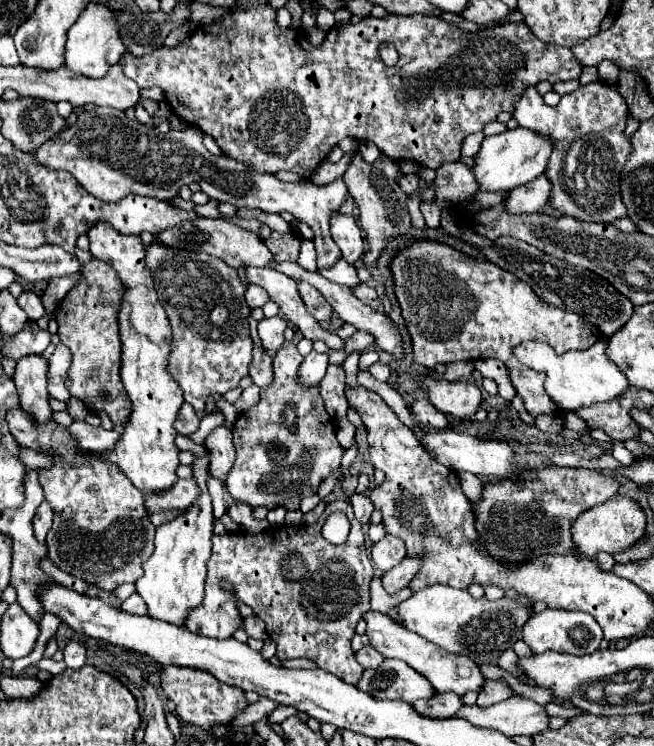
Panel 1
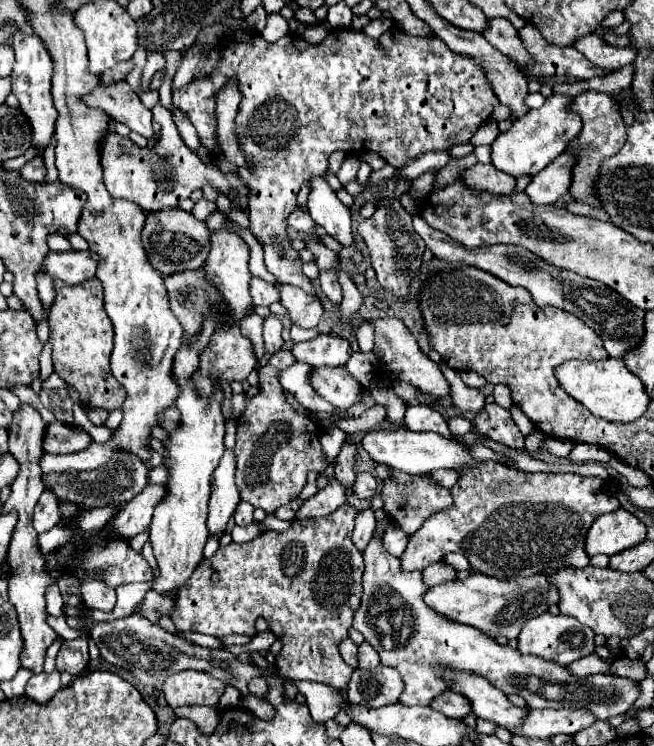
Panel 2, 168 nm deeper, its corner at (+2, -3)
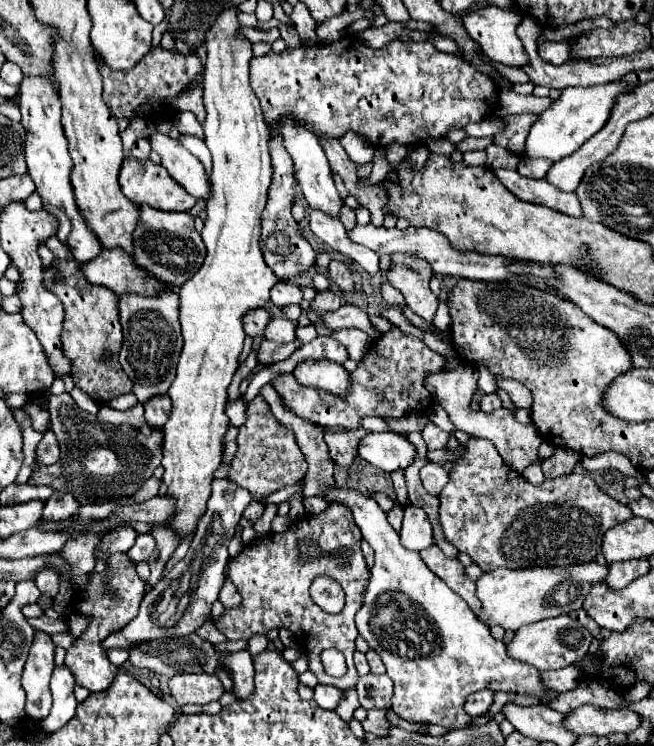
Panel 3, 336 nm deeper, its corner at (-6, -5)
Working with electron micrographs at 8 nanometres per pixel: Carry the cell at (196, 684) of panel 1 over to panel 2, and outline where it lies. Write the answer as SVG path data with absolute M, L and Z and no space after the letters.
M183 670L169 676L163 694L169 706L211 706L215 708L225 692L225 684L207 672Z

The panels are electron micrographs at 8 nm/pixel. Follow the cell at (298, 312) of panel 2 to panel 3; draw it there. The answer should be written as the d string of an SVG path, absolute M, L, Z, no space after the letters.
M327 290L323 294L317 294L315 300L311 302L315 312L323 312L323 310L337 310L341 306L341 296L333 290Z

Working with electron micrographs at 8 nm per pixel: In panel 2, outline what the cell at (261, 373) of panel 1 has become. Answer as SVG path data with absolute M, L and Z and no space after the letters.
M251 314L251 316L241 320L241 332L245 338L251 340L253 352L257 358L263 358L263 354L265 354L263 338L261 338L261 326L263 326L263 318L259 318L257 314Z

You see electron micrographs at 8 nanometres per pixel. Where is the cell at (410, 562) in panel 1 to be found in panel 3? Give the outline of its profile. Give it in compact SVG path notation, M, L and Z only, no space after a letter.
M469 438L469 440L467 440L461 458L459 458L459 460L453 464L453 468L449 470L449 482L447 482L445 488L441 490L439 500L441 500L439 518L441 518L441 526L443 526L443 532L445 532L445 538L447 538L459 552L469 554L471 560L483 568L483 572L491 572L491 570L495 570L495 568L513 568L513 570L515 570L515 568L531 568L531 566L571 566L571 564L591 562L591 560L595 560L597 552L601 550L601 538L603 538L603 534L605 534L611 526L615 526L615 524L619 524L619 522L625 522L625 520L629 520L629 518L633 516L633 512L631 512L627 506L619 504L619 502L617 502L615 498L611 498L611 496L599 492L597 484L595 484L591 478L583 476L583 474L575 474L575 472L573 472L573 474L569 474L569 476L555 478L553 482L543 482L541 486L529 484L521 474L517 474L515 470L511 470L509 466L503 464L503 460L499 458L499 454L497 454L497 450L495 450L495 446L493 446L491 442L481 440L481 438Z

